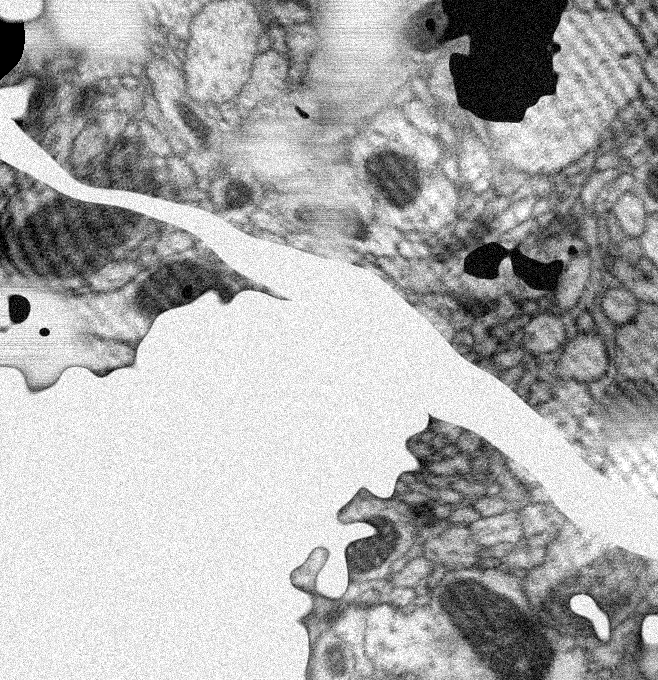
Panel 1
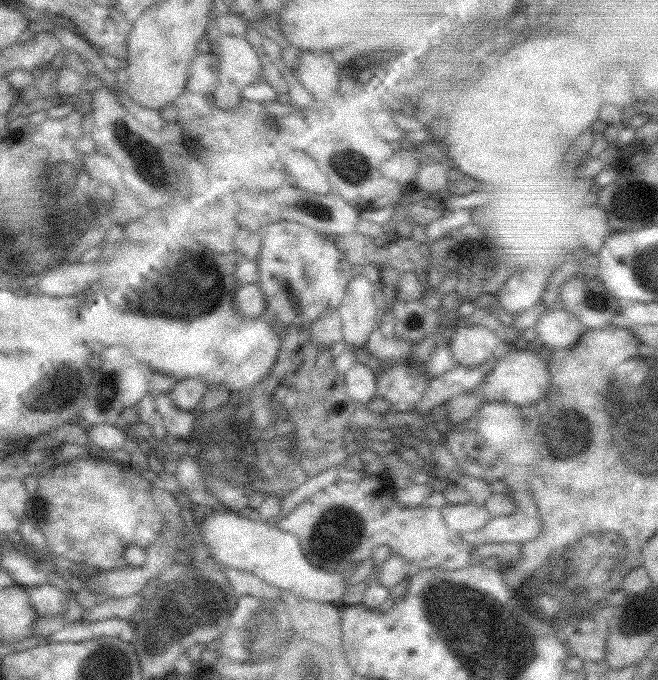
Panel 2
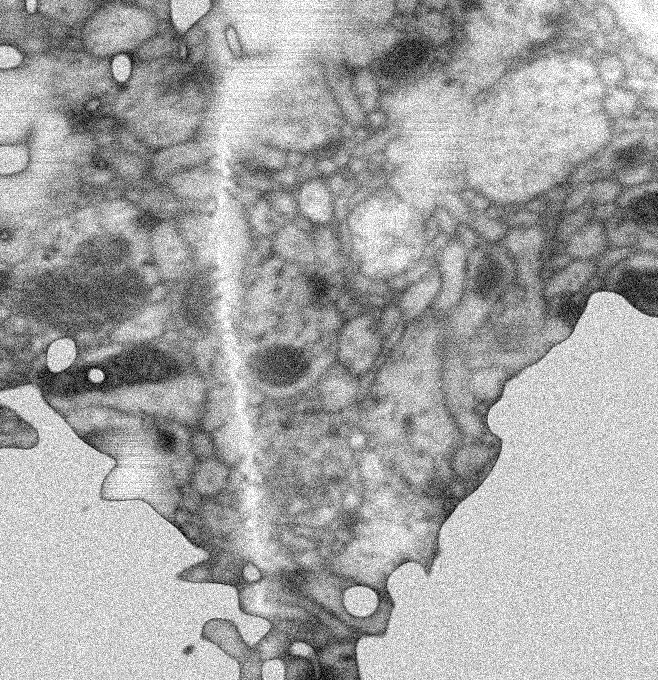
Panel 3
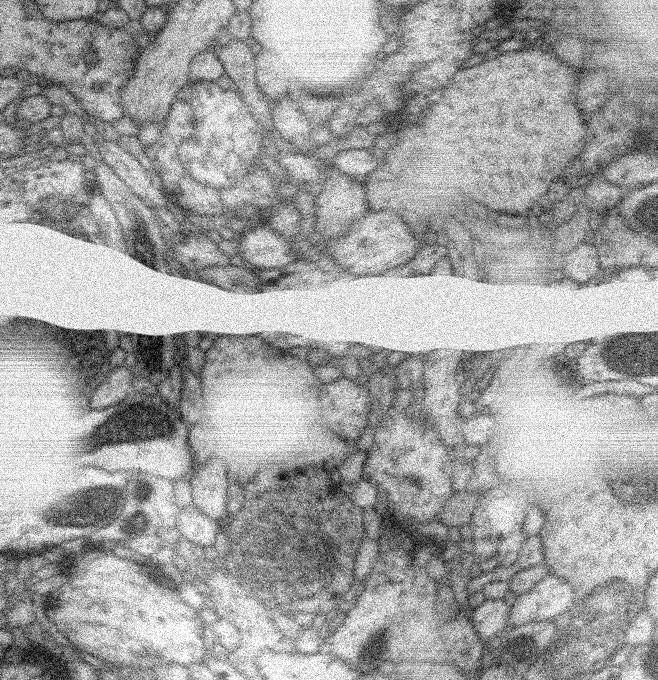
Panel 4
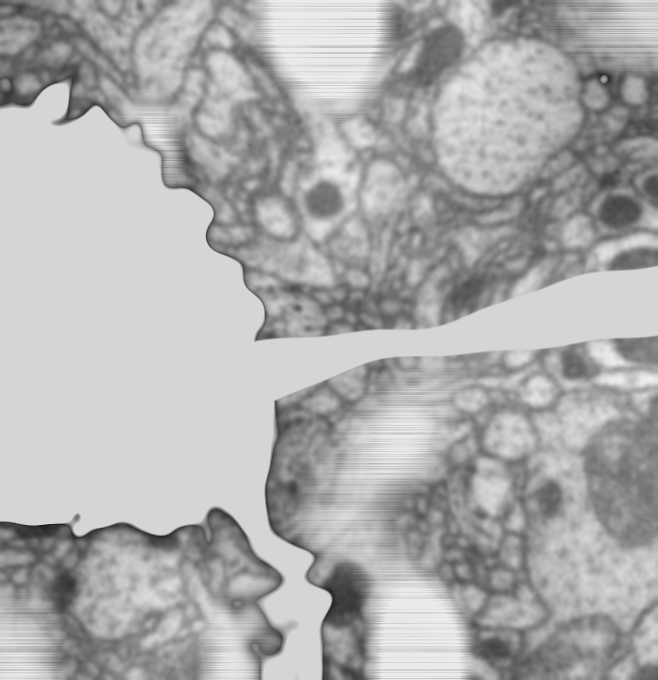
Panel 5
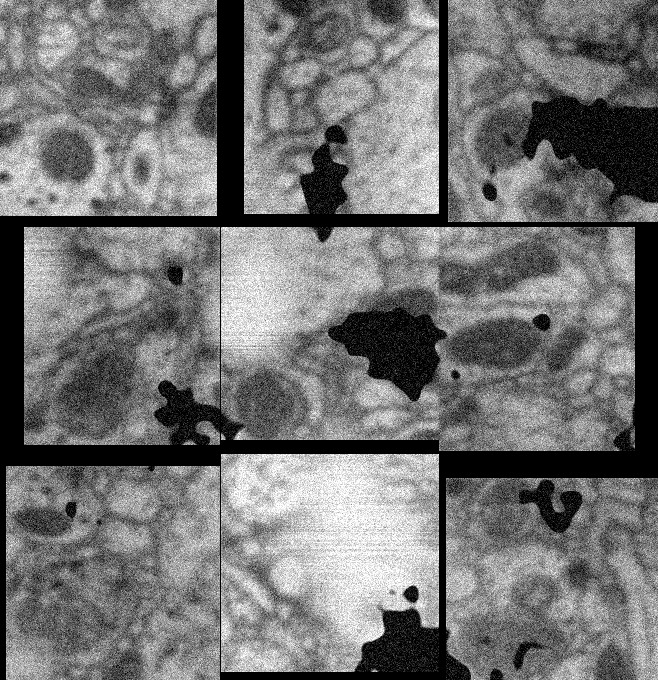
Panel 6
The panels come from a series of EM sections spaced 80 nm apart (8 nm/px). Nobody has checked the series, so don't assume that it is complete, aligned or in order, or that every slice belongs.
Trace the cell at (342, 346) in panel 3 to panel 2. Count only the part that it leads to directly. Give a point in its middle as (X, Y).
(358, 304)

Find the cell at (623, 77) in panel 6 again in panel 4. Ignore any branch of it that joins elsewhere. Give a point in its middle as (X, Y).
(326, 679)

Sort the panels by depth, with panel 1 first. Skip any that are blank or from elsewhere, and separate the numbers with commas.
1, 2, 5, 4, 3, 6

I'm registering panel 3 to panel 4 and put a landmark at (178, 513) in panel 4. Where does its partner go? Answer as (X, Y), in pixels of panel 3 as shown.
(195, 466)

